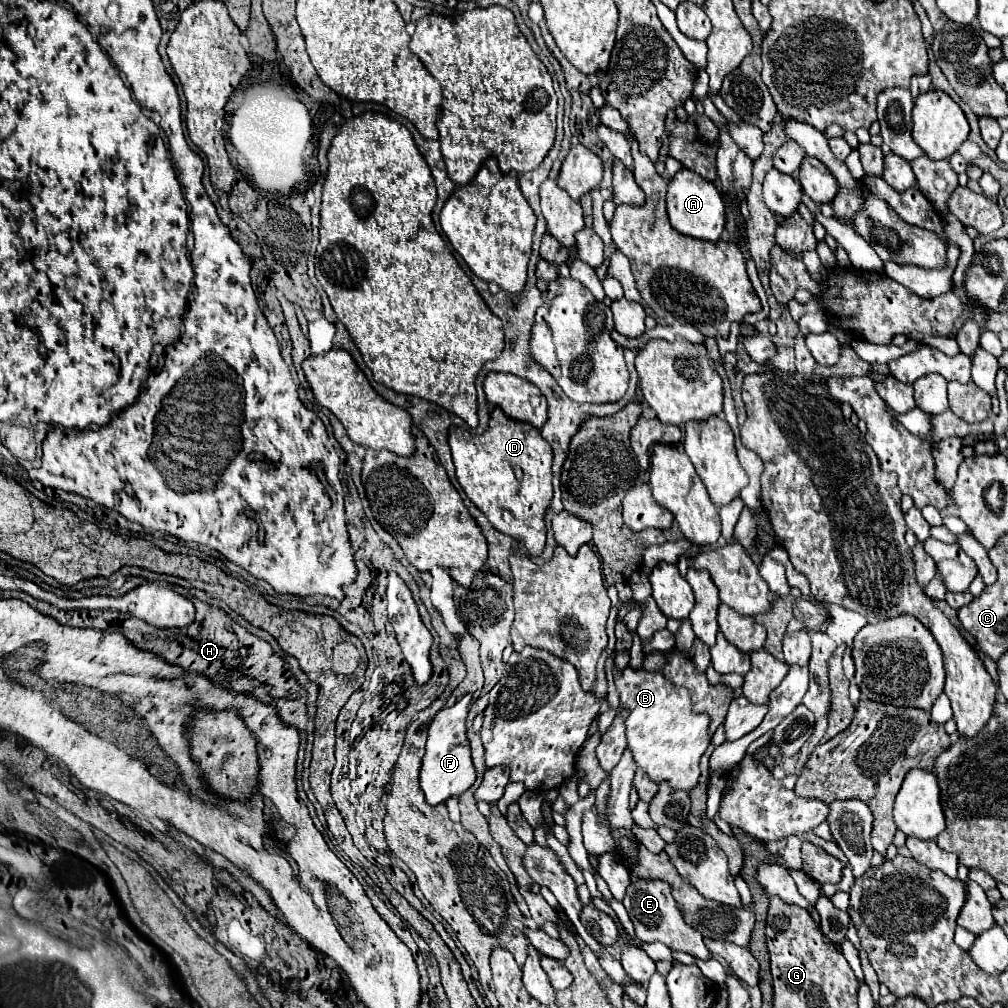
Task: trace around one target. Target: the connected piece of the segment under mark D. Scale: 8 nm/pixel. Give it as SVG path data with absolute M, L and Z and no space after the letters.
M493 408L489 428L479 436L451 426L449 446L457 468L457 482L467 498L473 500L499 532L519 540L531 556L539 556L545 546L545 510L553 498L553 454L539 430L527 422L509 418L501 408Z

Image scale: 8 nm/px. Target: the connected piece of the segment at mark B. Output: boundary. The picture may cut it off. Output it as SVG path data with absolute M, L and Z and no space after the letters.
M613 666L613 682L621 698L623 712L627 710L625 726L627 726L627 742L629 750L633 752L633 760L637 768L643 768L653 782L669 780L673 790L689 790L699 780L699 760L707 746L711 744L711 736L707 732L709 728L709 716L693 712L689 690L683 686L675 686L671 680L663 676L663 672L647 672L647 670L633 670L631 666L619 670Z

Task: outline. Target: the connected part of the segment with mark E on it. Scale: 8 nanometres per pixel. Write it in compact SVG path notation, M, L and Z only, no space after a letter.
M665 882L629 884L623 906L629 912L629 918L635 926L635 934L641 942L647 942L647 944L663 942L677 952L691 952L695 958L701 958L701 960L711 958L711 952L707 950L703 936L697 930L693 930L689 924L685 924L685 920L681 918L681 912L677 910L677 904L673 902L673 896L669 892L669 886L665 886Z

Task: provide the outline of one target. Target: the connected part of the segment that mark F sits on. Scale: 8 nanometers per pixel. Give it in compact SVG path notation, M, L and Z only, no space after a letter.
M465 694L451 708L443 708L441 712L437 712L429 724L427 750L425 750L421 774L419 774L421 790L425 792L425 798L429 804L441 804L451 796L459 796L467 788L471 788L475 782L475 768L471 762L469 740L465 736L465 718L467 718L469 702L471 702L471 696Z

